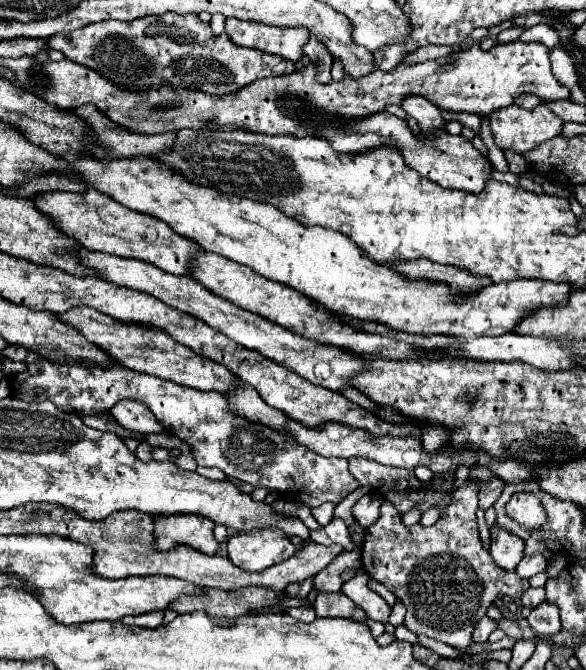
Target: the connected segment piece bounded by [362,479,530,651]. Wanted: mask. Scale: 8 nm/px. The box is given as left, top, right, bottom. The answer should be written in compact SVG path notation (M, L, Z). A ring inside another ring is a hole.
M476 479L458 487L448 513L432 527L418 523L410 527L402 525L394 503L384 501L378 521L366 529L362 543L362 565L366 573L406 605L404 625L412 633L432 637L458 651L476 645L472 631L498 595L520 597L530 587L516 573L502 571L482 547L476 525L478 491L480 483Z

